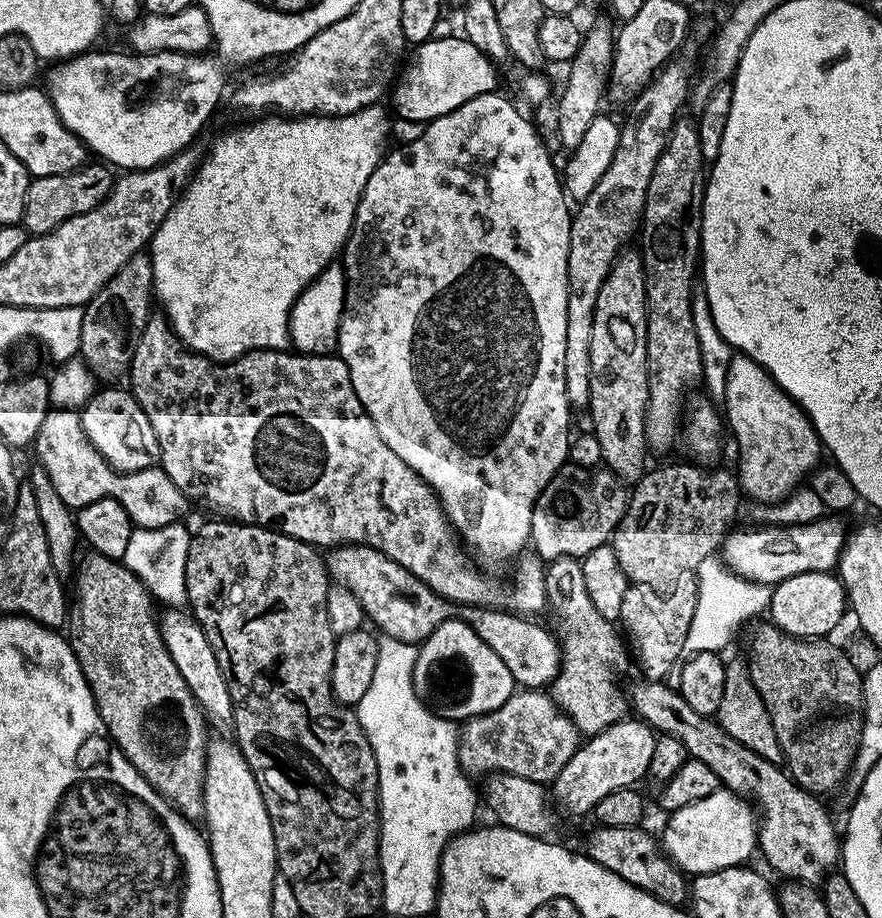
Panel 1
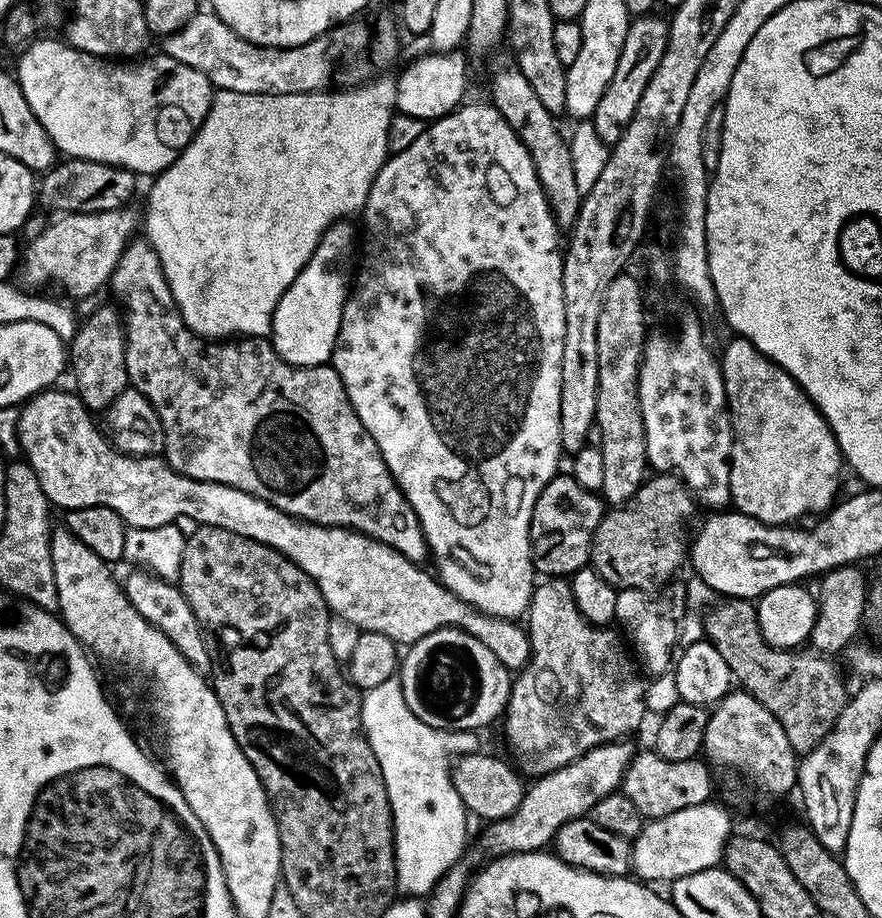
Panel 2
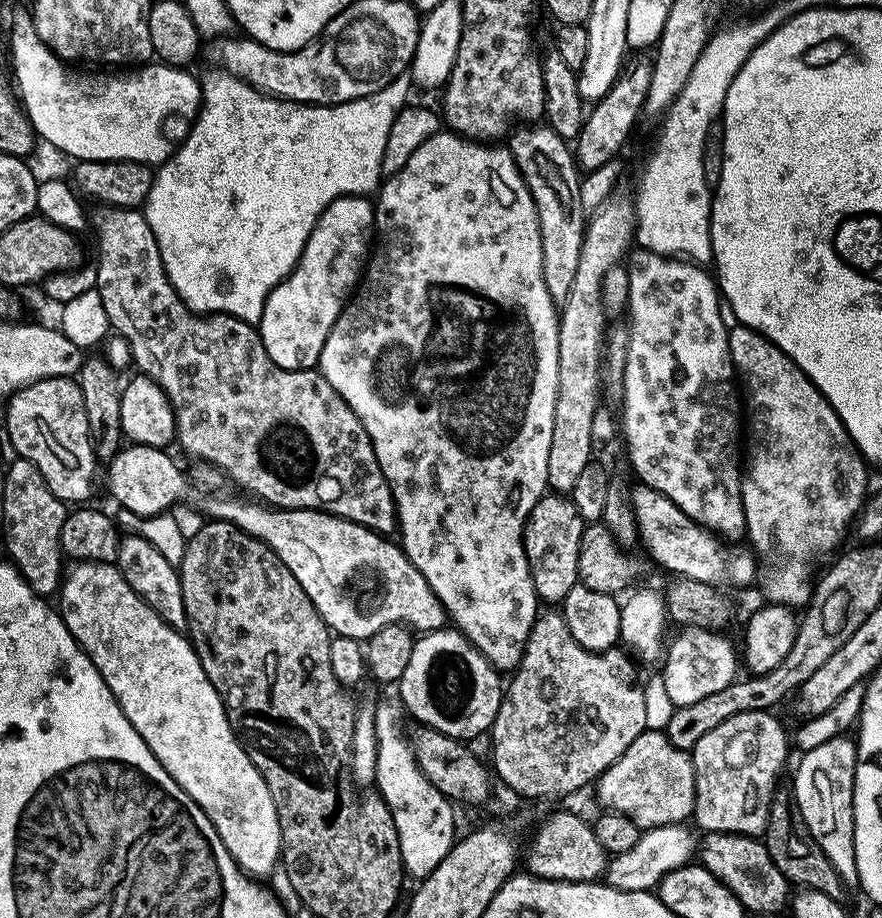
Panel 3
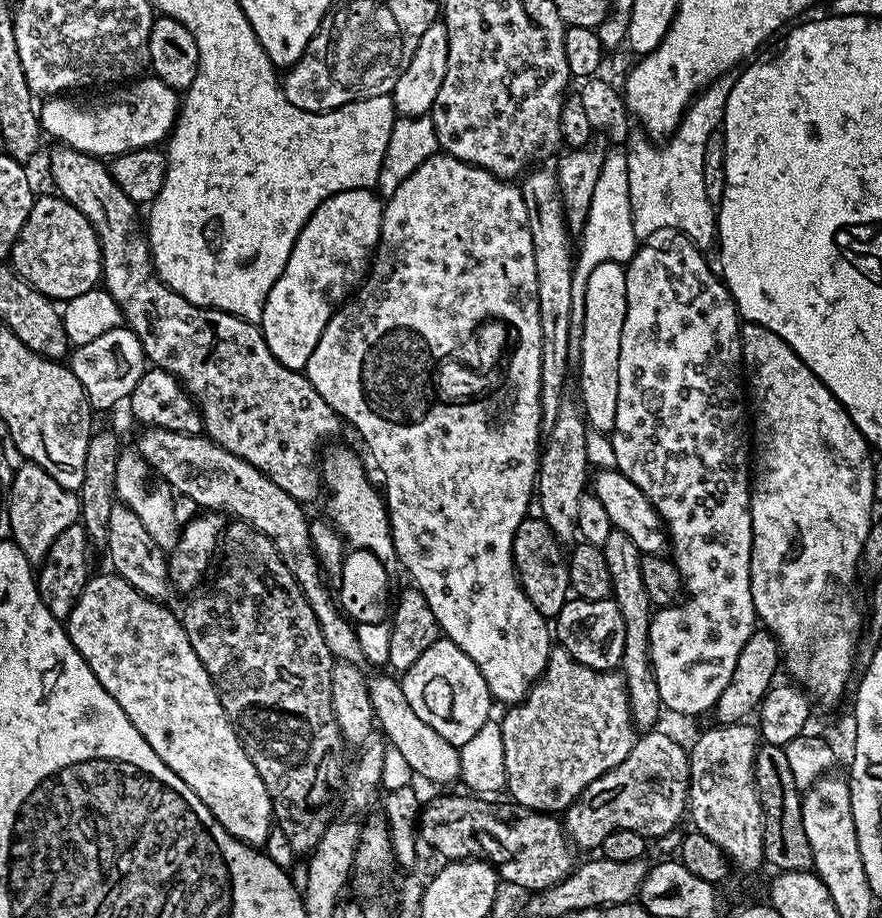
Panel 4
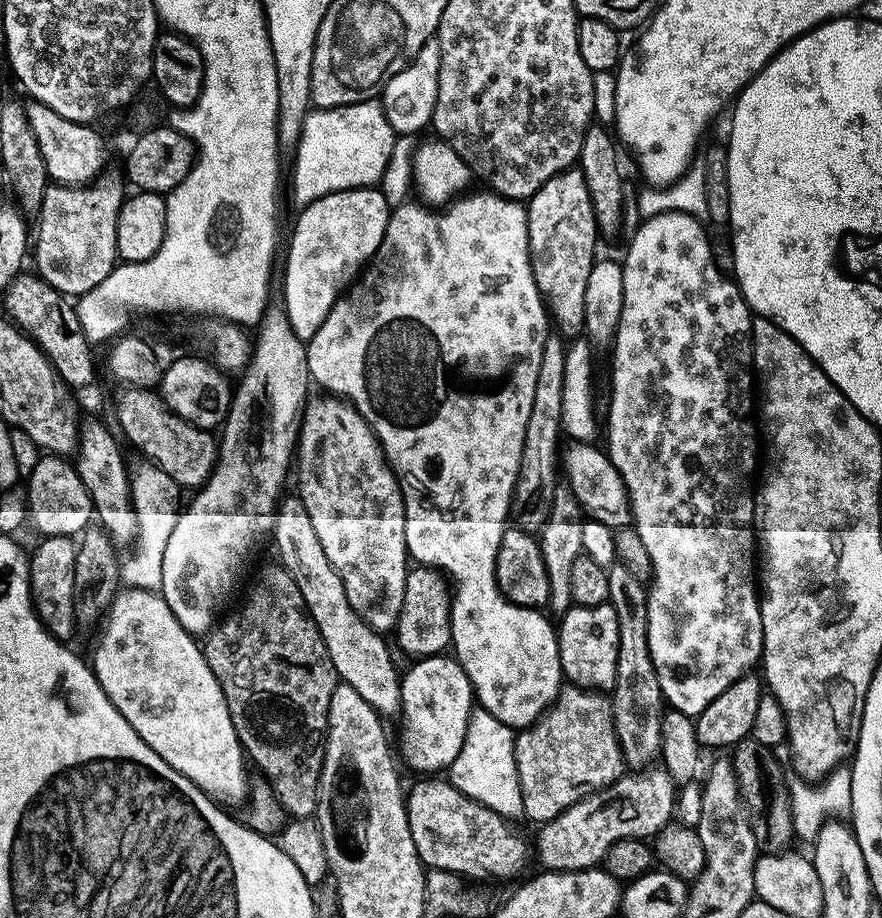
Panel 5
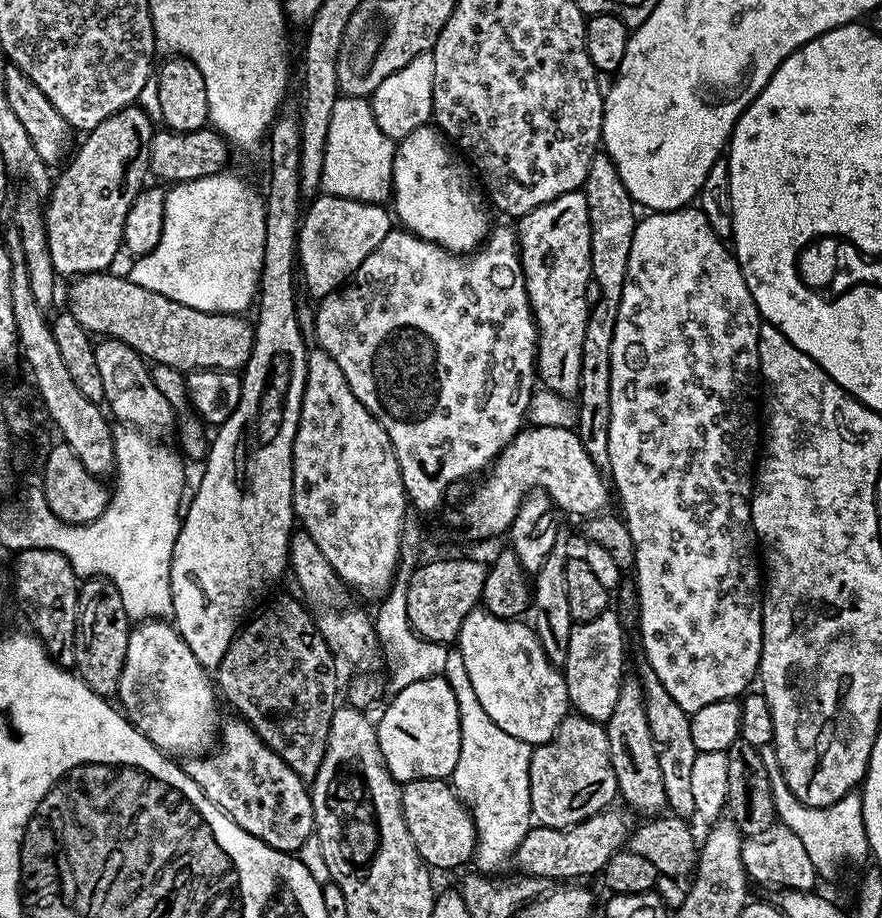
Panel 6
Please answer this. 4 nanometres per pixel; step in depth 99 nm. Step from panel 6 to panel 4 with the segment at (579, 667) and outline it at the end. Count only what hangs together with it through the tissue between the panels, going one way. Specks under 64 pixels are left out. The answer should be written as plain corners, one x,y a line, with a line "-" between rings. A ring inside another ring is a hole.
569,598
554,618
554,636
559,647
564,648
566,654
574,658
574,662
582,662
582,666
590,666
590,670
611,672
620,667
625,645
625,627
621,611
612,598
607,600

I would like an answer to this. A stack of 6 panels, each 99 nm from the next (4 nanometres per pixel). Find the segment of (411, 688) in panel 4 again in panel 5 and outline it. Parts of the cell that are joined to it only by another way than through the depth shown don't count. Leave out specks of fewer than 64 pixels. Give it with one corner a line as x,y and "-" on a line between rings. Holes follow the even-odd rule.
441,654
438,656
426,656
415,661
416,664
412,669
407,673
403,673
401,682
400,682
400,711
399,715
404,716
404,725
400,728
400,748
398,744
398,752
404,755
404,760
413,768
414,771
420,772
416,774
436,774
439,768
442,770
448,770
451,764
456,758
458,758
459,751
462,750
463,740
466,738
467,724
468,720
471,717
471,714
474,709
474,697
472,694
472,687
470,686
470,678
466,678
466,670
462,670
462,666
448,654

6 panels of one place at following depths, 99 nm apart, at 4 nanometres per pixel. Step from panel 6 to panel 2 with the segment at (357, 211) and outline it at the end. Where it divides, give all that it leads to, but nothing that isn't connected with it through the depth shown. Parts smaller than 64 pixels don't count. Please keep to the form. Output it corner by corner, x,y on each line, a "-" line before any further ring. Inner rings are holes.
347,219
338,220
324,232
314,254
282,294
272,315
270,339
272,348
287,364
313,368
331,361
340,333
342,310
348,300
350,281
354,276
352,259
358,256
358,232
-
357,240
357,244
356,244

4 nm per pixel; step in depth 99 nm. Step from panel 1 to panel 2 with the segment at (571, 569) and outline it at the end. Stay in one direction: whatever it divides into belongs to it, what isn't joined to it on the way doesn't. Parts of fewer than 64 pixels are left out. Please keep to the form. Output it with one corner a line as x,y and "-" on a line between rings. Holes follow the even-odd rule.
544,578
533,587
532,604
526,613
526,631
532,643
532,658
513,679
508,707
502,716
504,736
516,755
515,763
519,771
525,777
544,776
598,746
631,737
631,732
646,717
645,681
640,681
642,676
633,657
628,652
629,657
624,653
620,645
621,637
616,637
612,630
608,626
591,624
581,614
578,602
574,602
572,585
567,579

